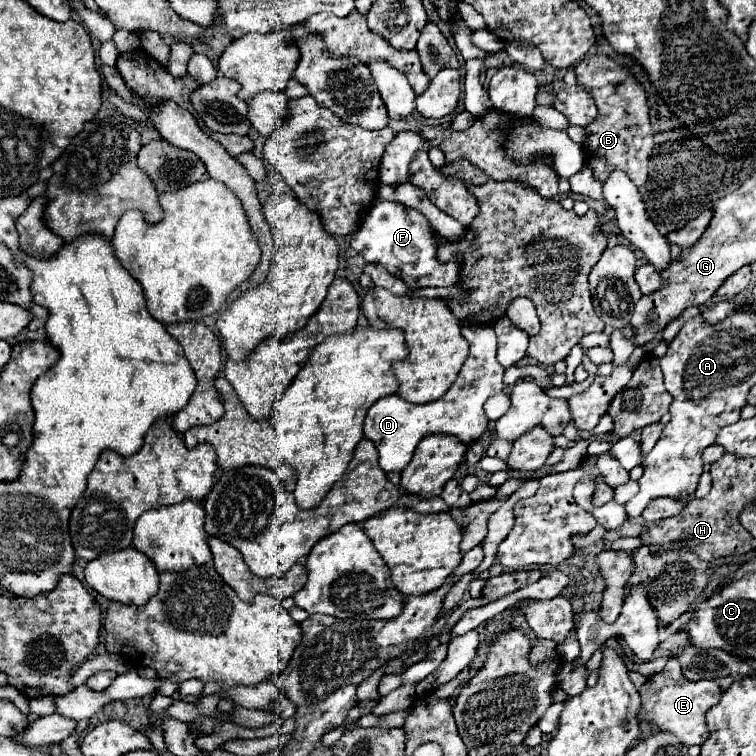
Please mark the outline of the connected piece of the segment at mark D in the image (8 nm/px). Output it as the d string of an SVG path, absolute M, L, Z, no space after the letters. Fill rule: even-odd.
M462 326L462 336L470 344L470 354L458 372L458 378L442 398L426 404L410 404L398 394L390 394L370 406L364 420L364 436L376 444L378 464L384 472L402 472L410 464L418 442L428 434L452 434L464 444L472 444L488 428L490 420L482 406L490 396L500 394L504 388L504 368L496 360L496 334L492 328L484 326Z

